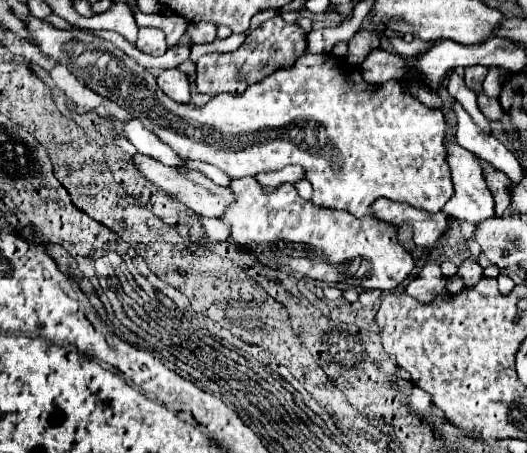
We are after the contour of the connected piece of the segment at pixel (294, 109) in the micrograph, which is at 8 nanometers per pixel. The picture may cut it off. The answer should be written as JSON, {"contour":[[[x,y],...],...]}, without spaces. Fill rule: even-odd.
{"contour":[[[34,17],[26,21],[26,29],[38,41],[42,53],[72,69],[72,73],[94,93],[128,109],[148,131],[156,133],[182,157],[210,163],[232,179],[282,169],[286,165],[300,165],[304,169],[304,177],[314,187],[312,203],[316,207],[342,209],[354,217],[372,215],[372,203],[380,197],[410,203],[412,207],[424,211],[440,211],[454,193],[450,171],[446,167],[444,115],[418,103],[418,99],[404,93],[394,81],[384,85],[366,83],[360,71],[350,69],[342,57],[334,57],[330,53],[306,53],[290,69],[274,71],[274,75],[268,75],[262,83],[250,85],[240,97],[218,95],[204,107],[194,107],[192,103],[182,105],[162,95],[154,75],[106,39],[84,31],[62,31]]]}

